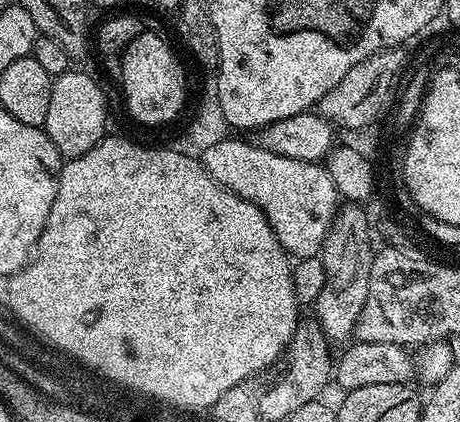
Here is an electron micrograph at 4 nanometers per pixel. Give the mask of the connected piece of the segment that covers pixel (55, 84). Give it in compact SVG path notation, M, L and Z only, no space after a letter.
M78 69L54 76L49 93L49 113L45 116L43 130L53 141L53 145L57 145L64 160L76 159L89 153L89 149L102 141L109 131L107 95L103 92L102 85L93 76Z

